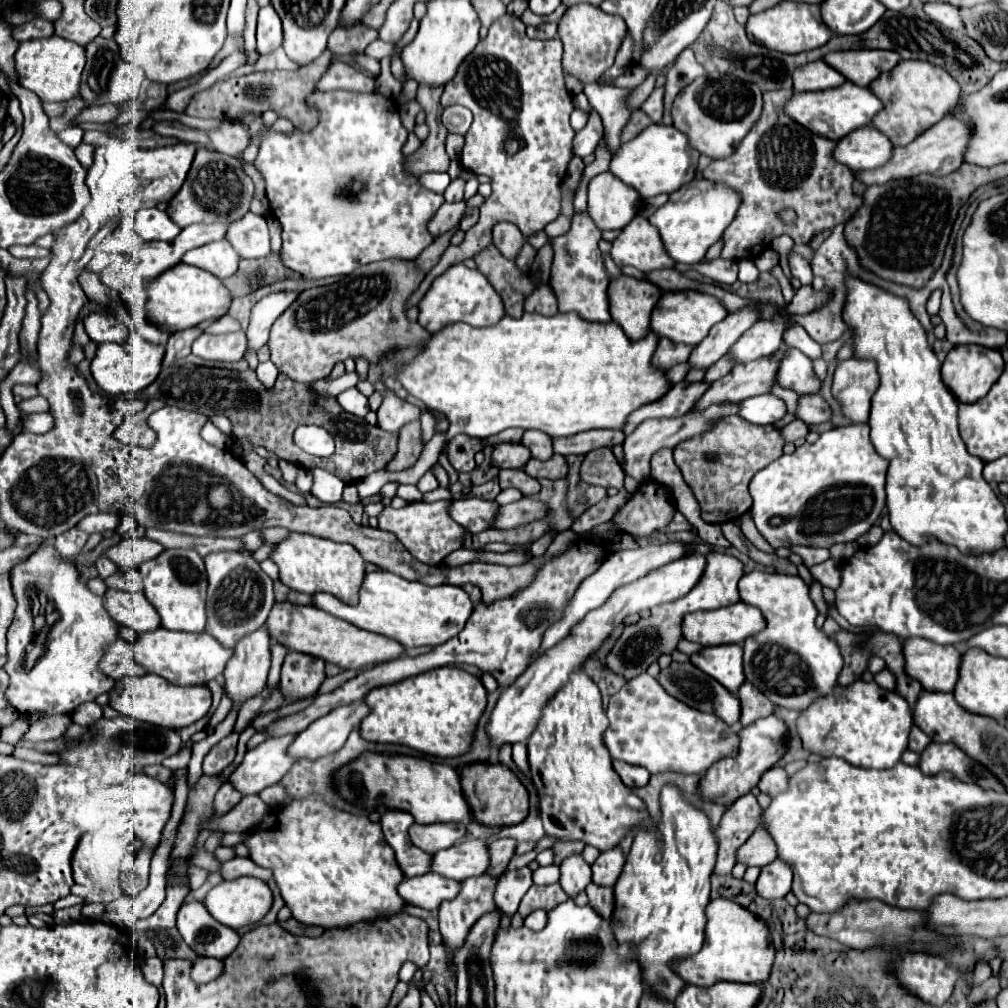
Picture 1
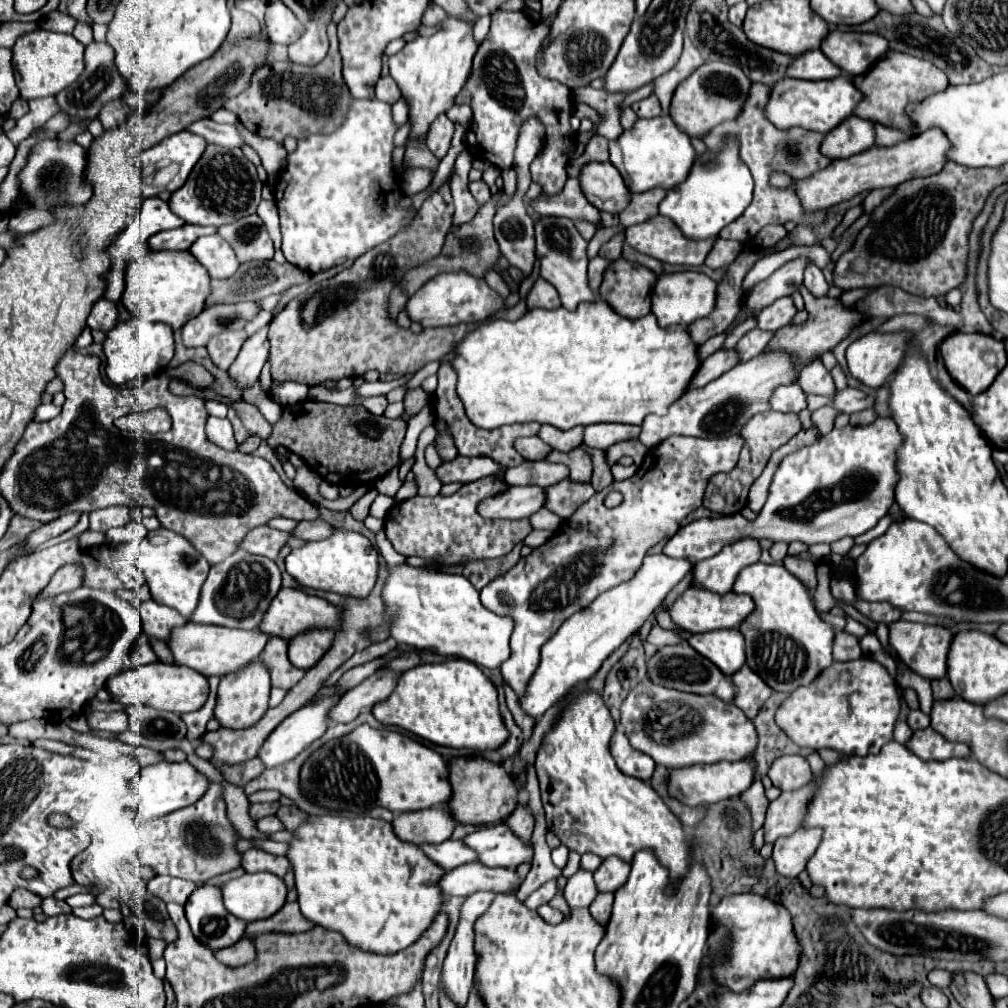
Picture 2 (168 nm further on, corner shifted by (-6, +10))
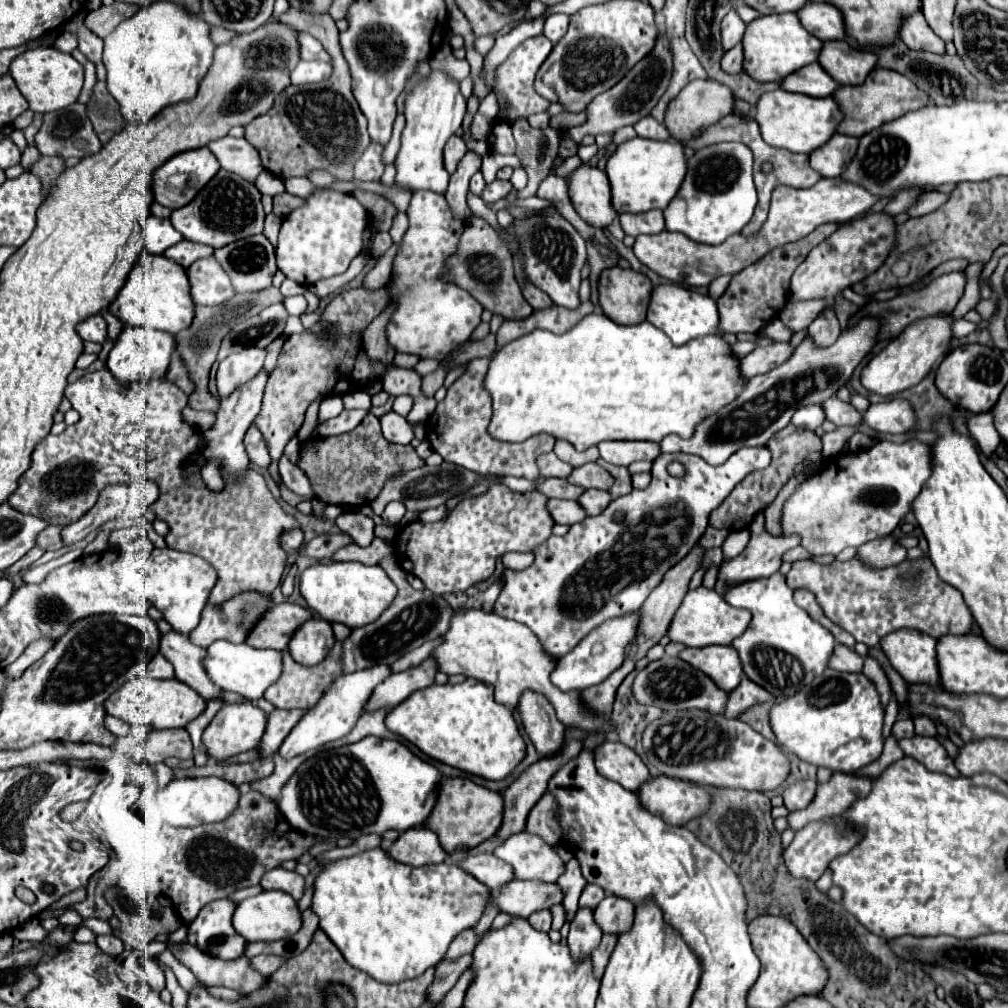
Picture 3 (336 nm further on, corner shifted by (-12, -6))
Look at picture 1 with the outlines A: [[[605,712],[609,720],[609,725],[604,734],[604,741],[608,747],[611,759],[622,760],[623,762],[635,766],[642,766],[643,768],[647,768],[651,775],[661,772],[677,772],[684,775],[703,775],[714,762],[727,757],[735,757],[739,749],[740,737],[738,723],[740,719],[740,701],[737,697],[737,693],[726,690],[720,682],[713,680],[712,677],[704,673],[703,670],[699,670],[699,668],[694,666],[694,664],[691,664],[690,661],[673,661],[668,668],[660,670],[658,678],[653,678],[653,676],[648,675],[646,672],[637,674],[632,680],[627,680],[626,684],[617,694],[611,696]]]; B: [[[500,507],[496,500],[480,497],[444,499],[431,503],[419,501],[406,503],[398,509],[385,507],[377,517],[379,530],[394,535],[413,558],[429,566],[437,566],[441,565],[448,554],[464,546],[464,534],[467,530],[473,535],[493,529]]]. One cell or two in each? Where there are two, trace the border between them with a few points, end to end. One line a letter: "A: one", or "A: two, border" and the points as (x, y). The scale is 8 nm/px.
A: two, border (656, 678), (668, 693), (687, 705), (714, 713), (729, 725), (737, 726)
B: two, border (453, 500), (448, 508), (449, 513), (466, 530)

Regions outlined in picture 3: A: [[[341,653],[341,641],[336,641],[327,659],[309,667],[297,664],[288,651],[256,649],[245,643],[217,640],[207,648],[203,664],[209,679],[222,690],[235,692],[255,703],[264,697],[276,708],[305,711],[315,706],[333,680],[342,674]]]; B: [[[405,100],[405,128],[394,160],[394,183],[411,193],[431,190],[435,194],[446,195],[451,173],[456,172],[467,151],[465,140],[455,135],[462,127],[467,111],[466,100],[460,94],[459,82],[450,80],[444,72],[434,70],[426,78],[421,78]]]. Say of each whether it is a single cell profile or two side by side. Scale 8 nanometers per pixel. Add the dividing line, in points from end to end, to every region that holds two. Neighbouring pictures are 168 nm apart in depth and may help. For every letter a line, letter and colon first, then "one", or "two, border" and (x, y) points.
A: two, border (283, 651), (282, 669), (279, 677), (263, 693), (263, 696)
B: two, border (454, 135), (445, 142), (442, 148), (443, 165), (450, 173)

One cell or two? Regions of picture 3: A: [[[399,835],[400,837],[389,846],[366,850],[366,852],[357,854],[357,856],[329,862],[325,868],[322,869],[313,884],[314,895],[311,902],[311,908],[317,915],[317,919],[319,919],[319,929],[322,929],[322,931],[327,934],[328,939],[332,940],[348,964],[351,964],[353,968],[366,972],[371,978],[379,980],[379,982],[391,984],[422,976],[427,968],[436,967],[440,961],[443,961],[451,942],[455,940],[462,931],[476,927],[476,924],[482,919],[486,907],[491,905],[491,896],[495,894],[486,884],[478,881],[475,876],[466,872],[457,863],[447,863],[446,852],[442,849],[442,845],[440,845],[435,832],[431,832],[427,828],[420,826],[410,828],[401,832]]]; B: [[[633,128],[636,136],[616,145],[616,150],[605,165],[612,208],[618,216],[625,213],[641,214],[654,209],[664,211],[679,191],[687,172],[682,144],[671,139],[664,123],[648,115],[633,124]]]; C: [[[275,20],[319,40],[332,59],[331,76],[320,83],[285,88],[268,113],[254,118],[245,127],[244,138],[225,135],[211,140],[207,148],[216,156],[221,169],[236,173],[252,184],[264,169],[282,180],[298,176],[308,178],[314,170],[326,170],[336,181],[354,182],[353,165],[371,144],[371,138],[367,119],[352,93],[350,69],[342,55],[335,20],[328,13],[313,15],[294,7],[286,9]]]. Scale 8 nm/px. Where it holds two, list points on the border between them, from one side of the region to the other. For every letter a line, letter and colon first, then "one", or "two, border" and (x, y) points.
A: two, border (384, 847), (384, 850), (393, 859), (414, 866), (446, 861)
B: two, border (636, 135), (650, 139), (671, 139)
C: two, border (245, 137), (258, 153), (260, 163), (264, 168)

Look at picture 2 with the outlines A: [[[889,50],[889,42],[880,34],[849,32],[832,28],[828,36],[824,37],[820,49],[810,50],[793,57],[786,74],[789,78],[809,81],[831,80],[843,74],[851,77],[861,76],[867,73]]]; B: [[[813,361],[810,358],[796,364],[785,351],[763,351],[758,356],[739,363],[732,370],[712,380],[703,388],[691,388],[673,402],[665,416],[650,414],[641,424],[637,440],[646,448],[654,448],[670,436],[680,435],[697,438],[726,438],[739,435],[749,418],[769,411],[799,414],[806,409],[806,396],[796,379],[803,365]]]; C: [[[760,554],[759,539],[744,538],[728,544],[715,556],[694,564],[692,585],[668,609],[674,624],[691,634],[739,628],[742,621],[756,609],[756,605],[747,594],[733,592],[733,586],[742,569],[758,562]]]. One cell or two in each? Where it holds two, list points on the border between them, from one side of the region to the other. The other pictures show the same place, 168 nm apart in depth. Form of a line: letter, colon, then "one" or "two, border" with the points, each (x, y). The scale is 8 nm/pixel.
A: two, border (818, 49), (832, 61), (844, 73)
B: two, border (795, 382), (779, 384), (772, 391), (768, 400), (770, 408)
C: two, border (691, 586), (708, 589), (714, 593), (732, 592)

